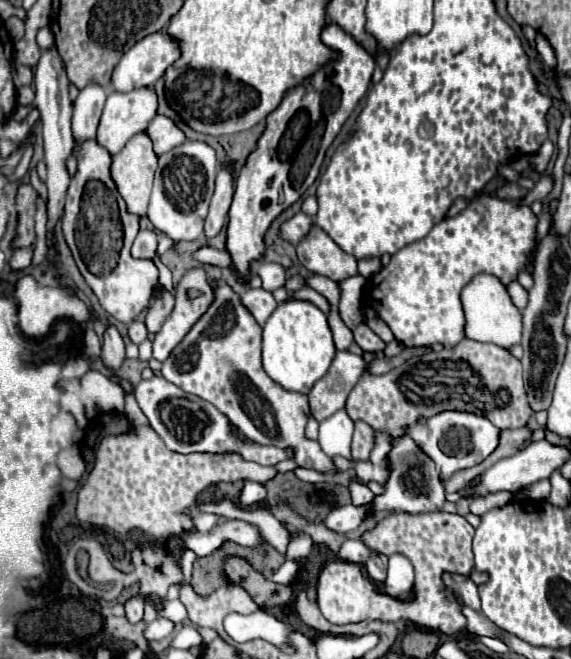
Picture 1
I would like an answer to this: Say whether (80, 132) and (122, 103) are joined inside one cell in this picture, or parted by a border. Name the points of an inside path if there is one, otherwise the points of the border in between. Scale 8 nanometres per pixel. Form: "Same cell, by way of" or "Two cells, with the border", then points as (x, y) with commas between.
Two cells, with the border (95, 139), (95, 131), (97, 131), (98, 129), (98, 124), (100, 123), (100, 118), (107, 98), (107, 91), (109, 89)

